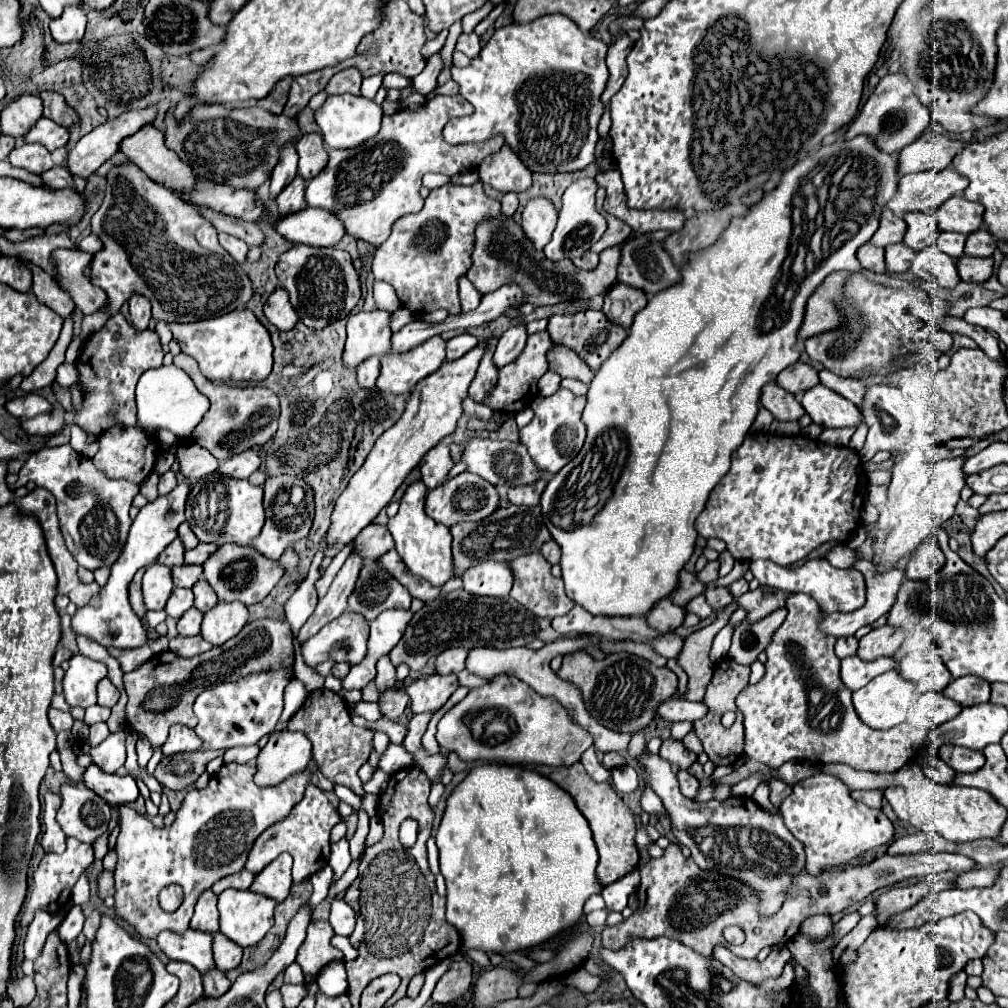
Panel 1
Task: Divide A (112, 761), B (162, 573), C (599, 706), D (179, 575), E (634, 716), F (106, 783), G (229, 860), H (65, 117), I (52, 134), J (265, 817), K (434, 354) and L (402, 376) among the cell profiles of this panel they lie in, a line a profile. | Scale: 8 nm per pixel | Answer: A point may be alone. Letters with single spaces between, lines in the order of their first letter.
A
B
C E
D
F
G J
H
I
K L

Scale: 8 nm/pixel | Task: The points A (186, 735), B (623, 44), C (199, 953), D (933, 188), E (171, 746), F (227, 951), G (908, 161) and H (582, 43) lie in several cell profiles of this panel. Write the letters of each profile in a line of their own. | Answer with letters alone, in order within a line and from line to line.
A E
B
C
D
F
G
H

